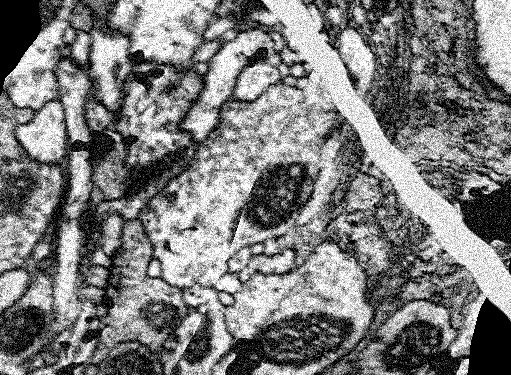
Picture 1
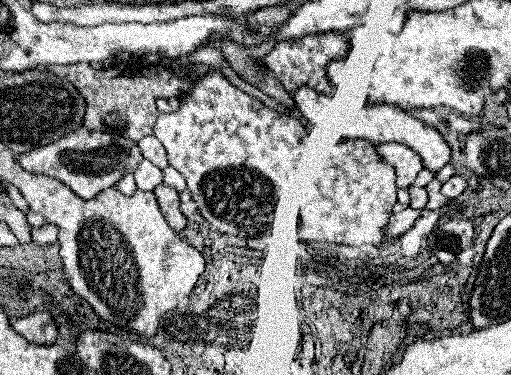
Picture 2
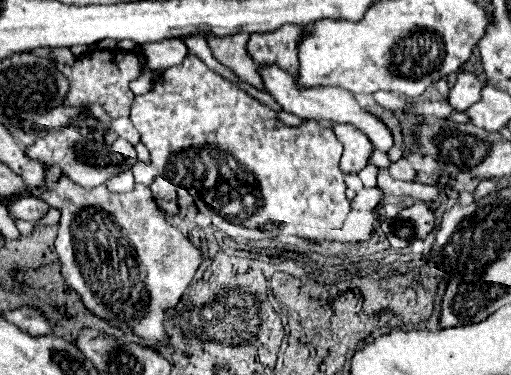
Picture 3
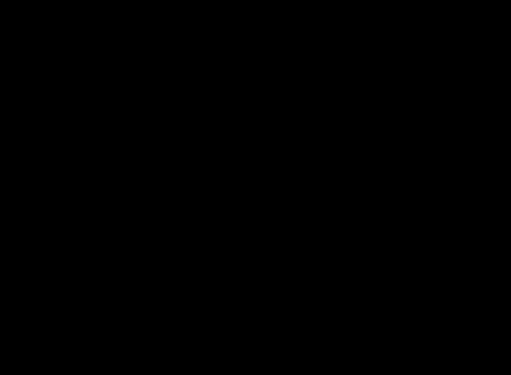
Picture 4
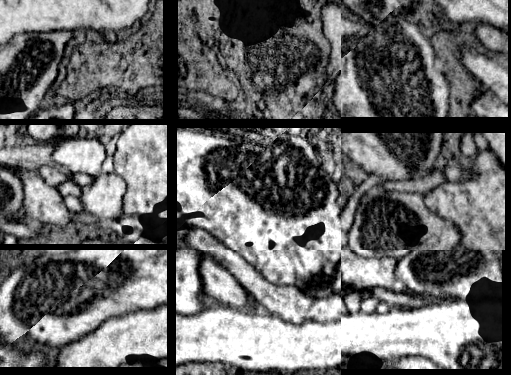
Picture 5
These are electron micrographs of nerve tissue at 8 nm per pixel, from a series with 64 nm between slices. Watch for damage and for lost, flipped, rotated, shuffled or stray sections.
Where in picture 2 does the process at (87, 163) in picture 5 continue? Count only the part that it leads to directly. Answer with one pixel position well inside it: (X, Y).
(400, 223)

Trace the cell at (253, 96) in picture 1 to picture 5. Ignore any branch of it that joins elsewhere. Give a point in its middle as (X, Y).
(103, 197)

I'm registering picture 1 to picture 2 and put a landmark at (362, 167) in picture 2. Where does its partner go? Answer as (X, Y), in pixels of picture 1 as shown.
(253, 110)

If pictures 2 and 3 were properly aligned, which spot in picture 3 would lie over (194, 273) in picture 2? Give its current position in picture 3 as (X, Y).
(192, 267)

